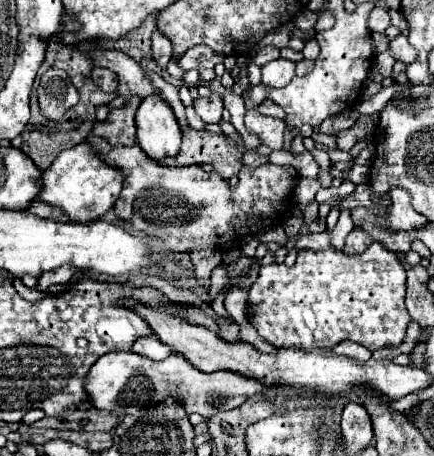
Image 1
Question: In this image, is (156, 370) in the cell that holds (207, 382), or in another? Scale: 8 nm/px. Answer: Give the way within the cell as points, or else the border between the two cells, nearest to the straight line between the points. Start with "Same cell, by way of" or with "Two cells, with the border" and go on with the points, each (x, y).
Same cell, by way of (181, 368)

